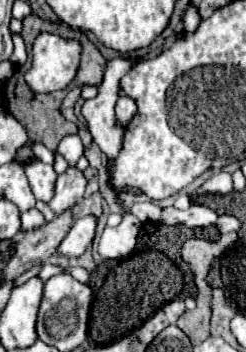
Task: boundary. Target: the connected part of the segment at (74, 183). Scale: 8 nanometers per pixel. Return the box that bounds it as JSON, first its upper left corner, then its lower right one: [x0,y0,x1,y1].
[49,169,87,215]

